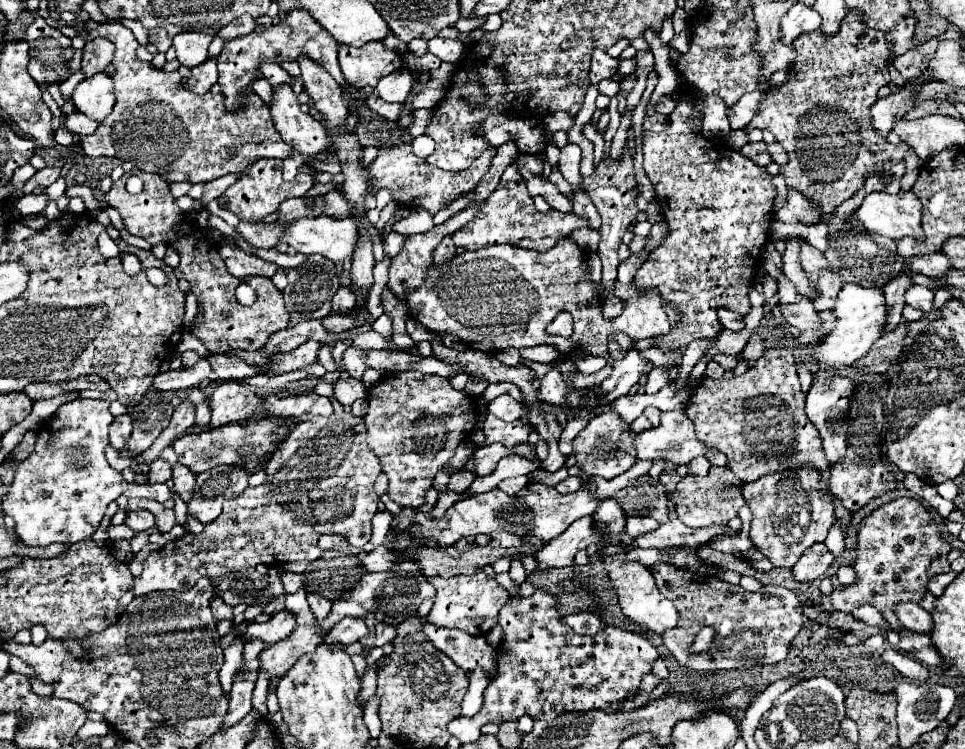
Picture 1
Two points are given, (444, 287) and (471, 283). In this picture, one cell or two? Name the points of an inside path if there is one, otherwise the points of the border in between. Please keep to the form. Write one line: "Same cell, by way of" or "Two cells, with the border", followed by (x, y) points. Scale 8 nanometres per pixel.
Same cell, by way of (451, 291)

